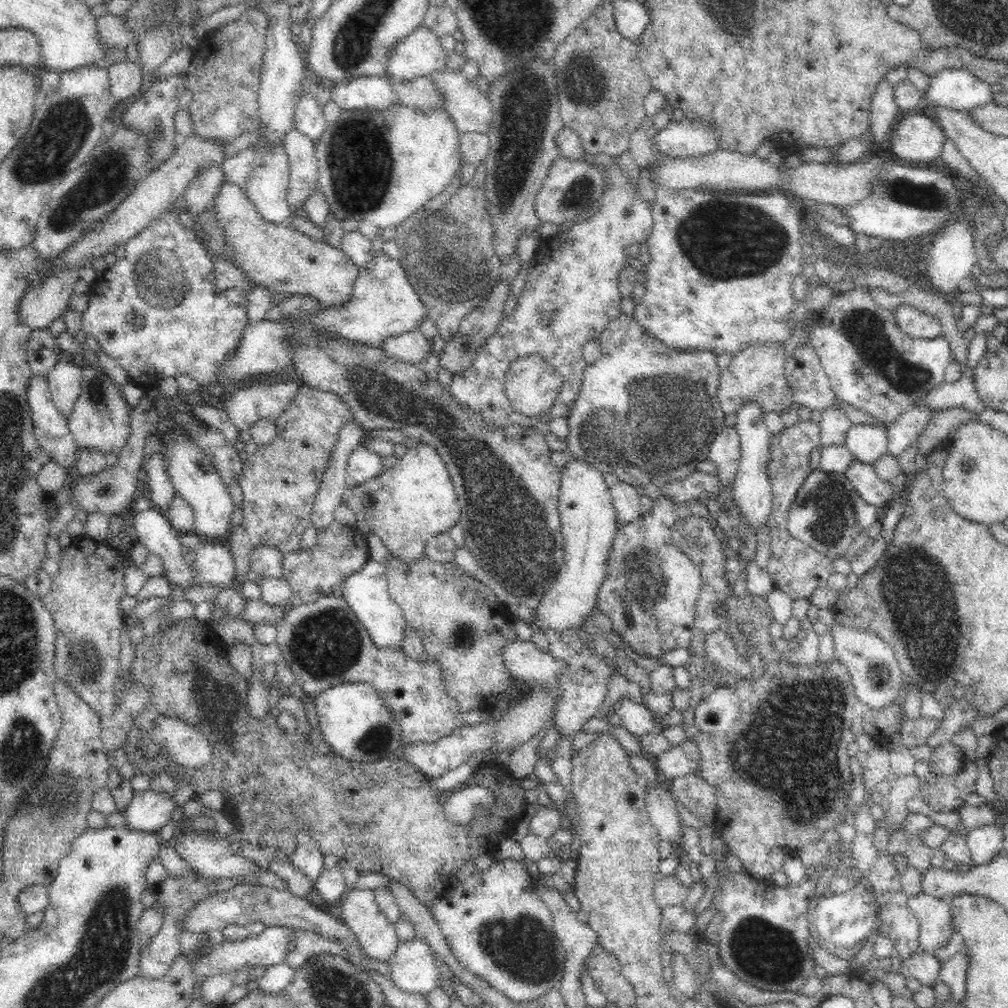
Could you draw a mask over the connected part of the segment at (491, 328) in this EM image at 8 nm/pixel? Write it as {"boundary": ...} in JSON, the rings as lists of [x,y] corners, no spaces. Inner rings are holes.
{"boundary":[[[497,281],[490,294],[482,301],[477,309],[474,309],[460,326],[459,332],[450,340],[444,342],[441,353],[438,354],[439,369],[444,370],[453,378],[462,375],[476,360],[476,356],[484,349],[490,338],[498,331],[499,324],[503,320],[502,310],[507,299],[510,286],[502,281]]]}

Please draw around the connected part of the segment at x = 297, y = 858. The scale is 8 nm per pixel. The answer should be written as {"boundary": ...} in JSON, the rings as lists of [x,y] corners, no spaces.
{"boundary":[[[303,831],[297,839],[296,852],[290,857],[291,862],[300,870],[310,883],[311,891],[317,890],[319,881],[325,872],[324,858],[314,843],[310,842],[310,835]]]}

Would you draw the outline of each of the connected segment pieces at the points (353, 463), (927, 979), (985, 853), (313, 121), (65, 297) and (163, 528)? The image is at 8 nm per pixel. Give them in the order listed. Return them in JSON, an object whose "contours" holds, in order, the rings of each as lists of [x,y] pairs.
{"contours":[[[[356,448],[347,462],[347,477],[353,486],[372,481],[385,472],[384,460],[376,451]]],[[[919,952],[911,960],[902,963],[900,975],[907,981],[917,981],[920,986],[934,988],[940,981],[942,963],[936,955]]],[[[998,822],[976,828],[965,835],[973,865],[986,865],[1003,850],[1005,835]]],[[[304,85],[306,87],[306,96],[298,102],[295,108],[293,118],[295,130],[308,138],[315,147],[319,144],[320,138],[324,138],[327,133],[327,123],[323,113],[322,105],[318,104],[314,98],[309,95],[309,91],[315,85]]],[[[80,269],[50,270],[42,284],[24,292],[19,298],[17,315],[28,331],[48,330],[56,319],[63,317]]],[[[152,508],[135,512],[134,530],[138,541],[149,554],[159,556],[164,561],[164,572],[168,572],[171,580],[188,584],[191,588],[198,583],[196,574],[191,573],[180,555],[180,535],[171,529],[162,513]]]]}

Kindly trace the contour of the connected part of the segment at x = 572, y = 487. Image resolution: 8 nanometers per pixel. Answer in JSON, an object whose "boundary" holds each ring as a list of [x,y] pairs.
{"boundary":[[[571,460],[571,464],[561,470],[562,484],[560,484],[560,516],[562,519],[562,534],[564,541],[564,558],[558,576],[554,578],[554,584],[548,583],[546,594],[540,597],[541,608],[534,620],[534,628],[554,629],[561,631],[568,627],[580,627],[584,618],[592,612],[596,606],[598,594],[606,574],[608,572],[608,562],[610,562],[610,552],[612,544],[618,534],[618,523],[615,517],[610,490],[607,487],[603,475],[600,471],[590,467],[590,465]]]}

